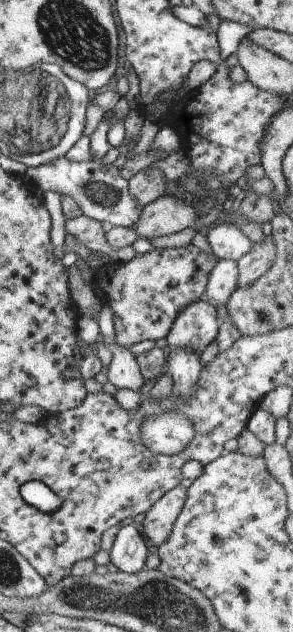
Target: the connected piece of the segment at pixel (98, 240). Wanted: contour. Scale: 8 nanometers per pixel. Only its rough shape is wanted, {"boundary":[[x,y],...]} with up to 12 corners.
{"boundary":[[82,215],[65,221],[65,233],[82,247],[126,263],[137,255],[130,246],[114,249],[104,226]]}

